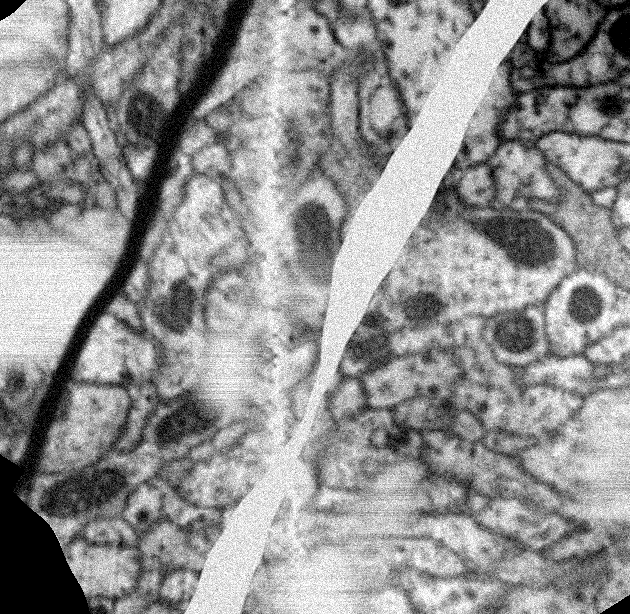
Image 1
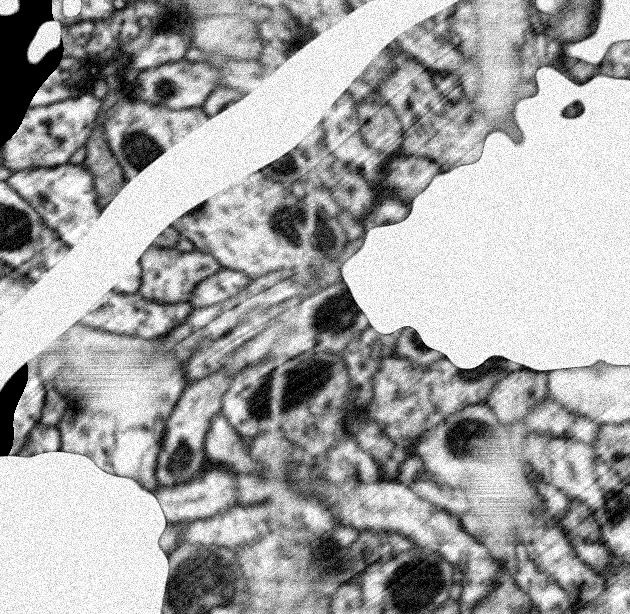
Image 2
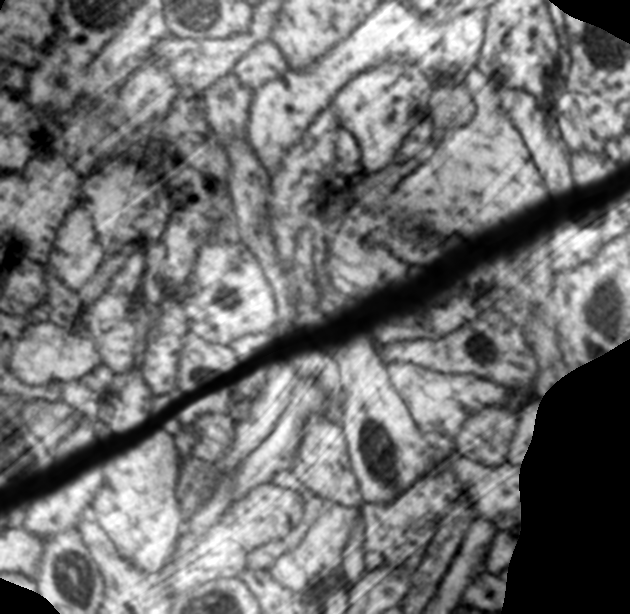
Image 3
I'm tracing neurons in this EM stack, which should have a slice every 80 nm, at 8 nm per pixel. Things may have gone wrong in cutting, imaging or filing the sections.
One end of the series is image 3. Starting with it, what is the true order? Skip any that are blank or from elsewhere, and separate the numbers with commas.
3, 2, 1

